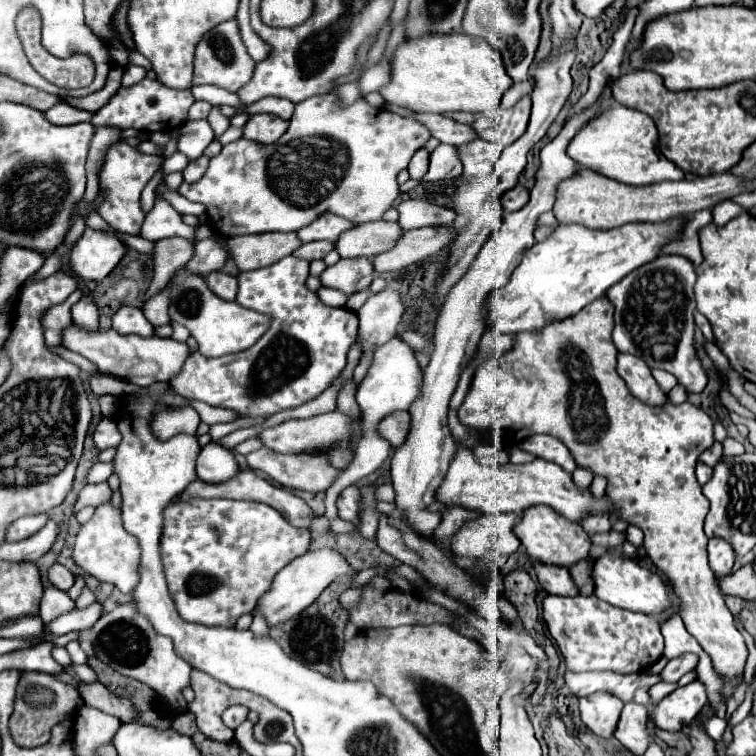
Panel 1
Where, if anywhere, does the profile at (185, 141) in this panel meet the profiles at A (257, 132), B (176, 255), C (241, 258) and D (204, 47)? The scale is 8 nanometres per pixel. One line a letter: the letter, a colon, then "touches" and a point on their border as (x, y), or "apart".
A: apart
B: apart
C: apart
D: apart

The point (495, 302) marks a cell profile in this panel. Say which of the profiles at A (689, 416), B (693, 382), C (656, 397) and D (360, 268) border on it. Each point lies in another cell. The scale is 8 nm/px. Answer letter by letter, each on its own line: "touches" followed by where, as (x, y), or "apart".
A: touches (560, 320)
B: touches (630, 272)
C: apart
D: apart

